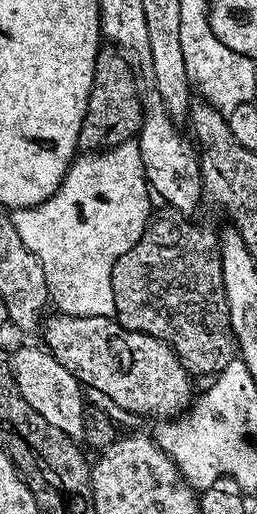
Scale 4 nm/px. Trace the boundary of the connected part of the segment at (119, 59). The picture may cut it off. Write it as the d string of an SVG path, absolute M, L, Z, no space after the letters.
M112 46L98 48L95 58L95 74L91 82L91 94L87 102L87 114L81 123L79 142L77 143L78 149L82 153L103 152L106 148L114 148L123 142L134 139L141 131L141 121L145 119L145 110L139 92L137 96L137 79L139 79L138 73L123 52L117 51Z

